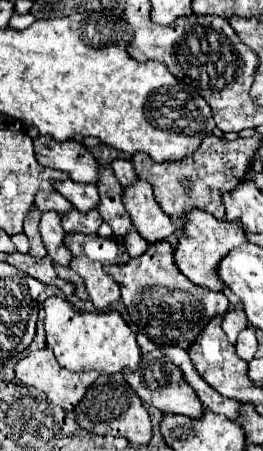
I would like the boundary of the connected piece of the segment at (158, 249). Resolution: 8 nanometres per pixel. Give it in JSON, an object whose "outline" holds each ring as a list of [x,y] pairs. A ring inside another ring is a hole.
{"outline":[[[156,241],[156,243],[150,243],[150,245],[148,245],[148,249],[146,249],[146,253],[142,253],[142,255],[140,255],[140,257],[136,257],[136,259],[130,259],[126,265],[122,265],[122,267],[118,269],[118,273],[120,273],[120,275],[116,275],[116,281],[118,281],[120,291],[122,291],[122,301],[124,301],[124,305],[126,305],[126,311],[128,311],[128,317],[130,317],[130,325],[132,325],[136,331],[146,333],[146,335],[148,335],[148,337],[150,337],[158,347],[164,347],[164,345],[178,345],[178,347],[182,347],[182,349],[188,349],[188,347],[192,345],[194,337],[200,333],[202,325],[204,325],[210,317],[214,317],[214,315],[224,315],[224,313],[226,313],[226,309],[228,309],[228,299],[226,299],[226,295],[224,295],[224,293],[216,293],[216,291],[210,291],[210,289],[198,287],[198,285],[190,283],[190,279],[188,279],[188,277],[184,277],[184,275],[180,273],[180,269],[174,265],[174,247],[172,247],[168,241]],[[174,291],[178,291],[178,295],[188,295],[188,297],[190,297],[190,305],[188,305],[188,303],[180,303],[180,307],[182,307],[182,309],[174,309],[174,307],[176,307],[176,299],[172,299],[172,297],[170,297]]]}

